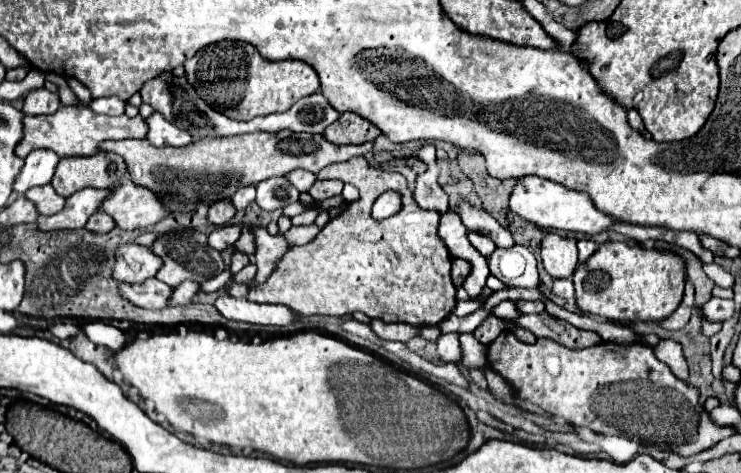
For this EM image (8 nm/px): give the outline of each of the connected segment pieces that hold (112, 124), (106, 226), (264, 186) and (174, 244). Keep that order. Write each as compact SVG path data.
M60 106L54 114L48 116L24 116L22 120L22 140L16 144L16 156L26 158L30 150L46 148L56 152L60 158L68 156L92 156L98 152L98 144L104 140L124 140L124 138L144 138L146 122L142 116L128 118L122 116L102 116L92 112L86 106Z
M96 212L92 218L90 218L90 222L86 224L86 228L88 230L92 230L92 232L110 232L112 228L114 228L116 224L112 222L112 218L108 218L108 214L100 214L100 212Z
M268 178L260 182L256 188L258 188L256 204L268 212L276 208L284 208L286 204L296 202L300 196L300 192L286 178Z
M186 228L186 230L174 230L168 232L164 236L160 236L150 250L162 258L162 268L158 270L156 278L162 280L168 286L178 286L184 280L194 280L194 282L204 282L208 278L214 278L216 274L222 272L224 264L222 264L222 254L218 250L214 250L212 246L208 246L206 242L206 234Z

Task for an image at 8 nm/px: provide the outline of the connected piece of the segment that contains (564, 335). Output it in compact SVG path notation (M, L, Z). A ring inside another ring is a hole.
M546 310L542 314L528 314L528 316L518 316L510 320L514 326L526 328L532 334L536 334L538 338L550 338L554 342L560 342L564 346L568 346L570 350L578 350L578 348L588 348L592 344L600 344L602 338L596 332L590 330L580 330L560 318L550 316Z

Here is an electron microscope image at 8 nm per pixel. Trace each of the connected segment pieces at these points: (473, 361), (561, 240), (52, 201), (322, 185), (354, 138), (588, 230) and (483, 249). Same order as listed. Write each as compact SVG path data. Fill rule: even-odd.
M460 334L460 344L462 344L462 352L464 352L462 364L464 364L466 368L484 366L484 364L486 364L484 346L474 338L474 334Z
M546 234L542 240L542 264L552 278L568 278L578 266L576 238Z
M50 184L30 188L24 196L36 206L36 212L38 212L38 214L44 214L44 216L56 214L56 212L60 212L60 210L64 208L64 198L60 198L60 196L52 190Z
M316 180L312 190L310 190L310 196L314 200L332 198L332 196L338 196L342 192L342 186L344 186L344 182L340 182L340 180Z
M344 112L328 130L324 132L324 138L332 144L364 144L368 140L374 140L380 136L380 130L366 122L364 118Z
M524 176L518 182L518 186L514 188L514 192L510 196L510 210L516 212L518 216L522 216L524 220L528 220L540 228L546 228L546 230L548 228L570 230L570 232L580 232L580 234L588 234L588 236L606 232L612 224L618 222L614 216L608 216L608 214L596 210L596 206L592 204L592 200L586 192L570 190L562 184L556 184L552 180L538 178L538 176Z
M470 232L470 244L482 254L482 256L489 258L490 254L494 252L496 249L496 244L490 240L490 238L486 238L486 236L482 236L482 234L476 234L476 232Z

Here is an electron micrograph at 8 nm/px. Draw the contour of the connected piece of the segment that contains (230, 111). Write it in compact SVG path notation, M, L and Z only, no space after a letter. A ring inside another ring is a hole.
M222 40L216 44L208 44L188 62L184 62L186 80L198 90L198 96L204 98L214 110L220 110L228 118L236 120L252 120L256 116L266 116L274 112L284 112L292 102L298 102L302 96L308 96L320 90L318 74L312 66L300 60L264 60L252 44L240 44L232 40ZM226 54L244 54L244 60L234 70L230 68L234 62L226 62Z

